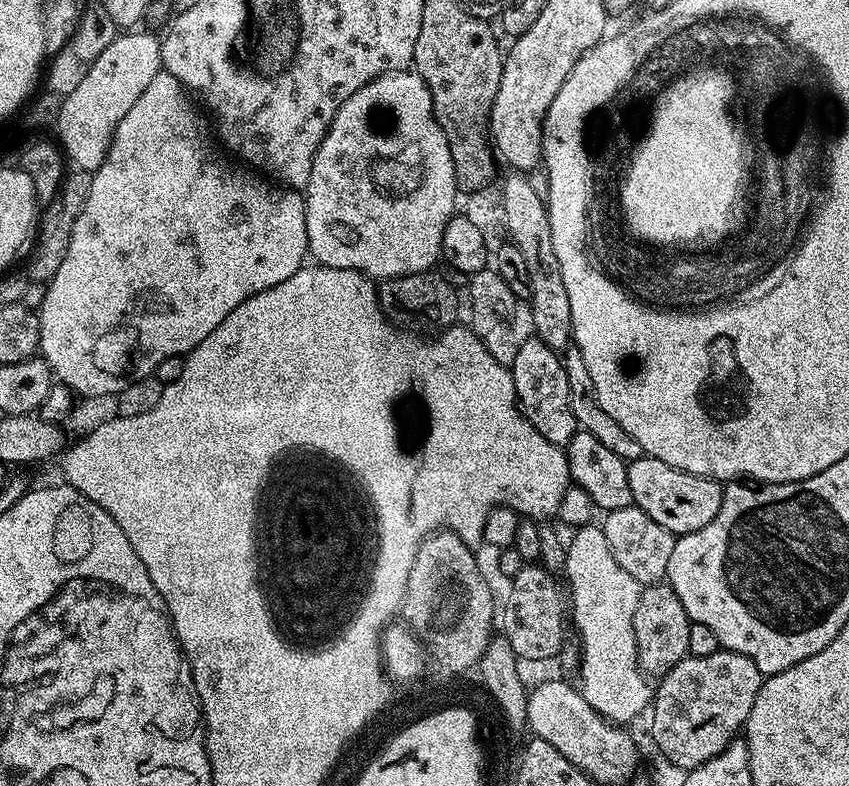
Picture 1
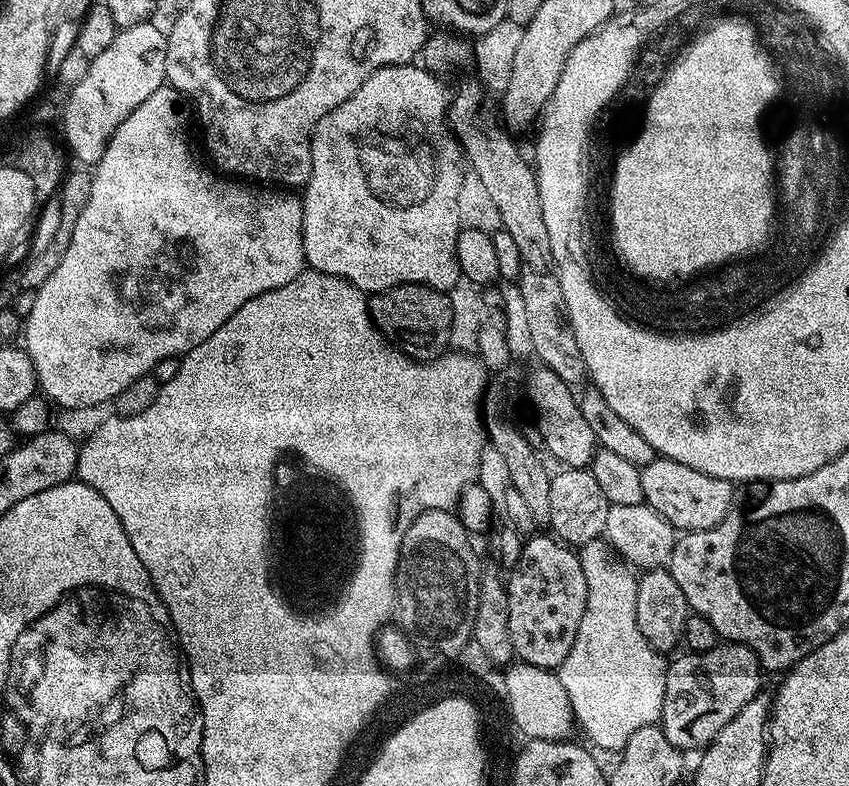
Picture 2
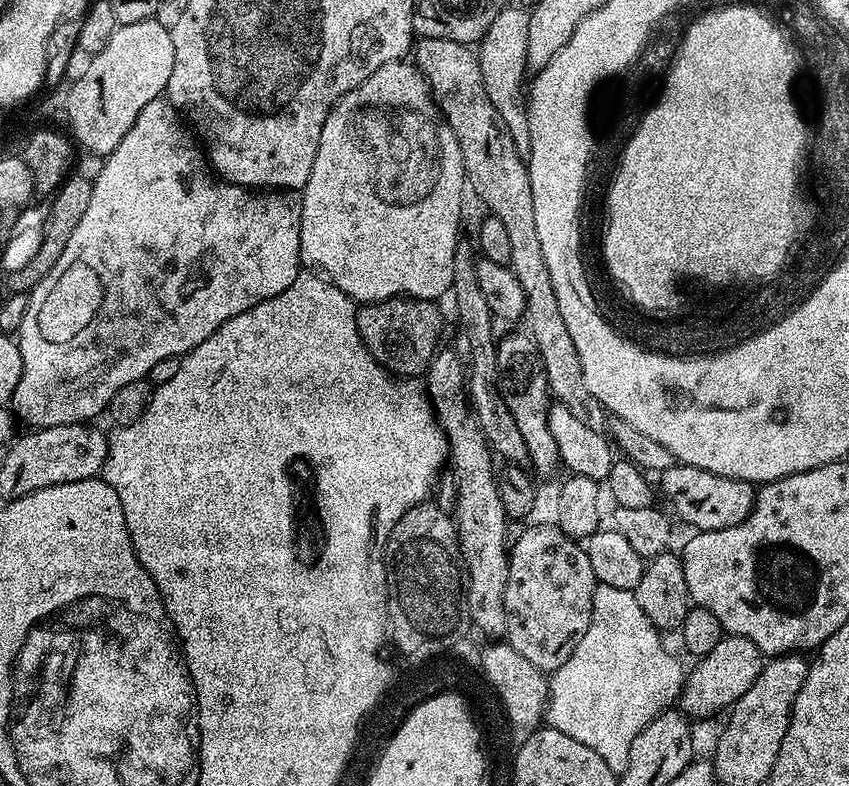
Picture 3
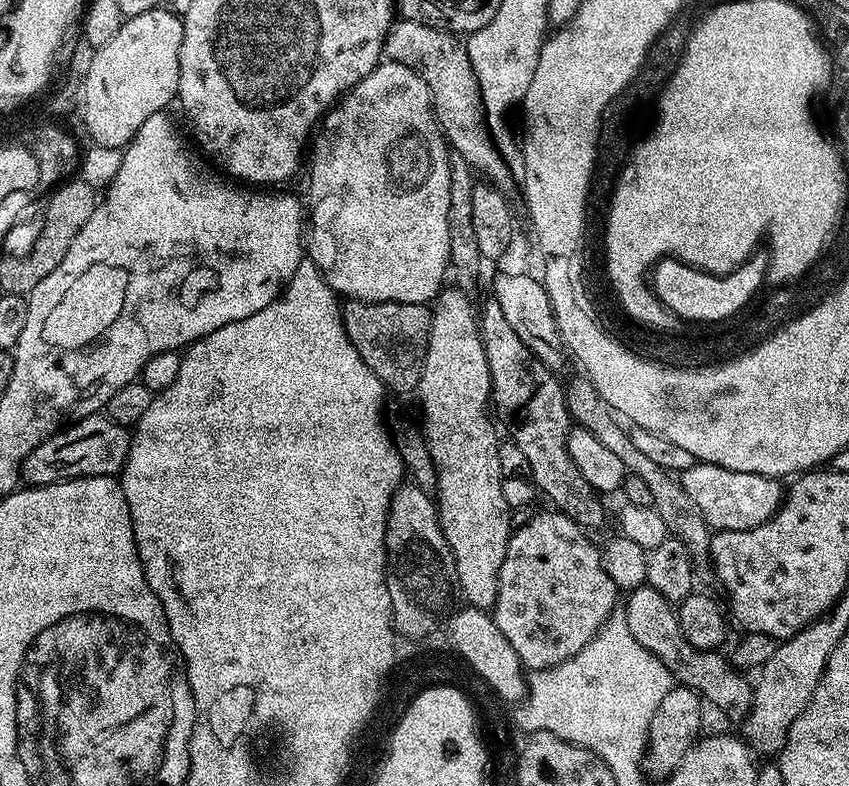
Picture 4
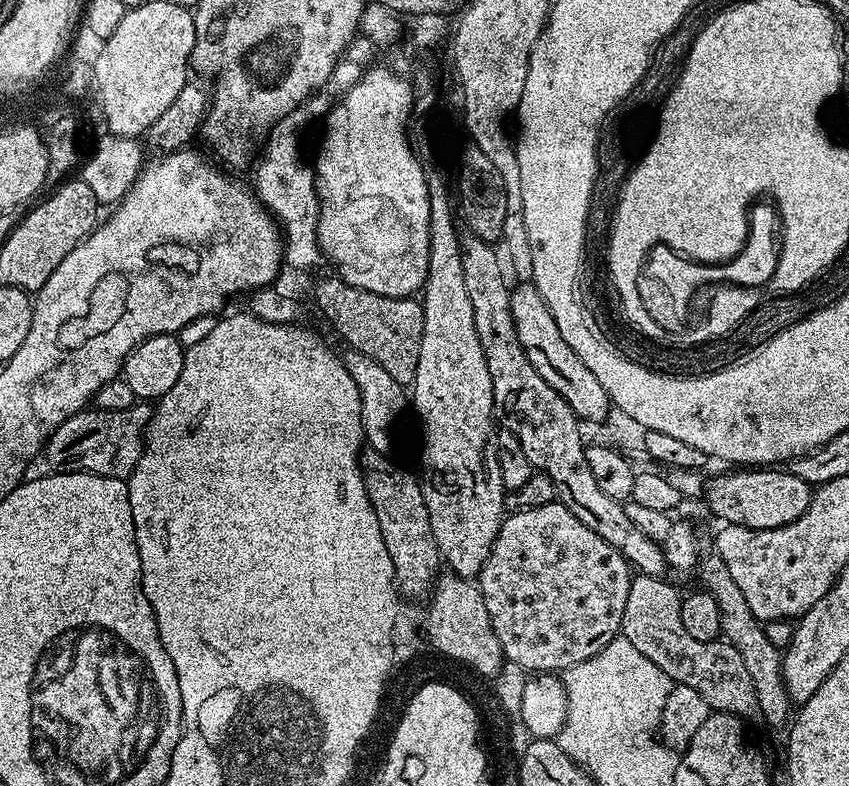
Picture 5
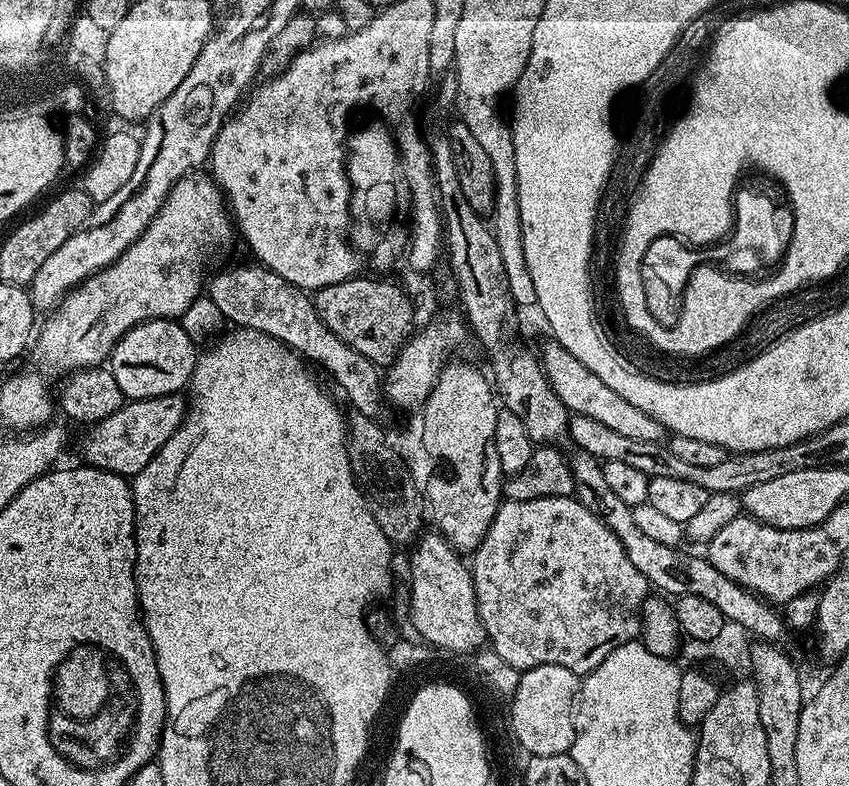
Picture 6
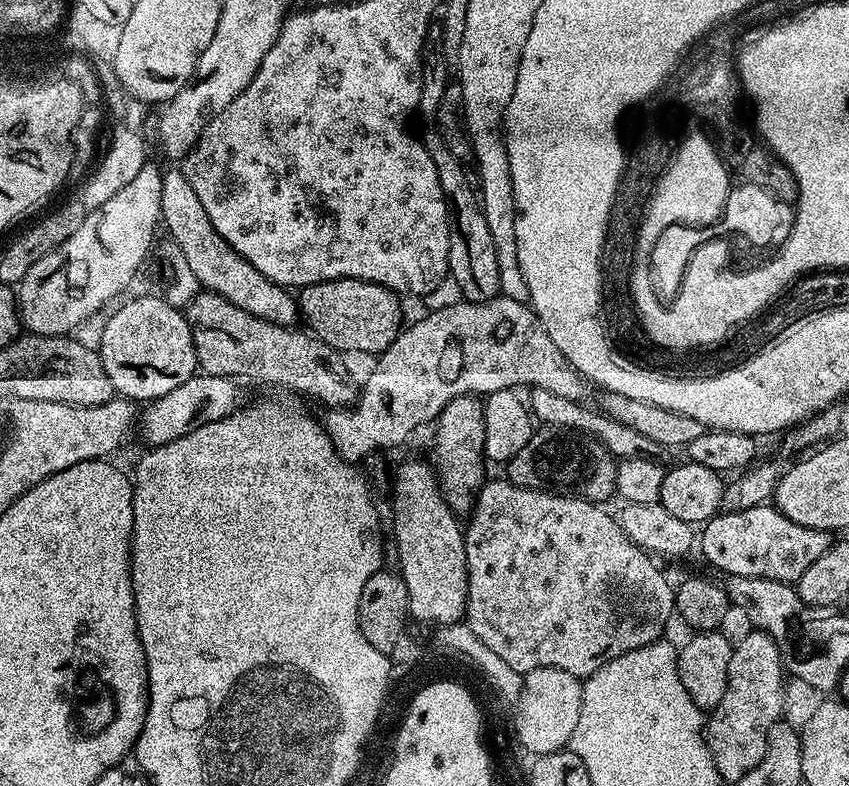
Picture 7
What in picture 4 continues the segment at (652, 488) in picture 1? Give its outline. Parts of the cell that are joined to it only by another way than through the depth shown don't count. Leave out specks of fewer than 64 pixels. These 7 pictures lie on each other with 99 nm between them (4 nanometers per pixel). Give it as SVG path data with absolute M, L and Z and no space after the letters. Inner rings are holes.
M697 462L690 466L690 470L679 473L678 479L682 490L690 494L694 506L702 510L709 528L722 532L741 532L762 526L780 509L786 495L779 479L742 470L726 470L703 462Z

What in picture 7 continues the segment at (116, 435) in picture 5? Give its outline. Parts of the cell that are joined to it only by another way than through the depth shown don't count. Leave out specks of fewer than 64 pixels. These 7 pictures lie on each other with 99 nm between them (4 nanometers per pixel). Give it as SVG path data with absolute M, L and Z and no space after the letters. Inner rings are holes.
M197 374L182 382L182 386L170 390L170 394L162 394L162 398L147 401L145 408L148 409L142 412L142 428L144 424L144 436L149 440L149 445L174 442L174 438L182 438L182 434L190 434L190 430L198 430L210 422L226 418L241 407L239 386L231 376Z

